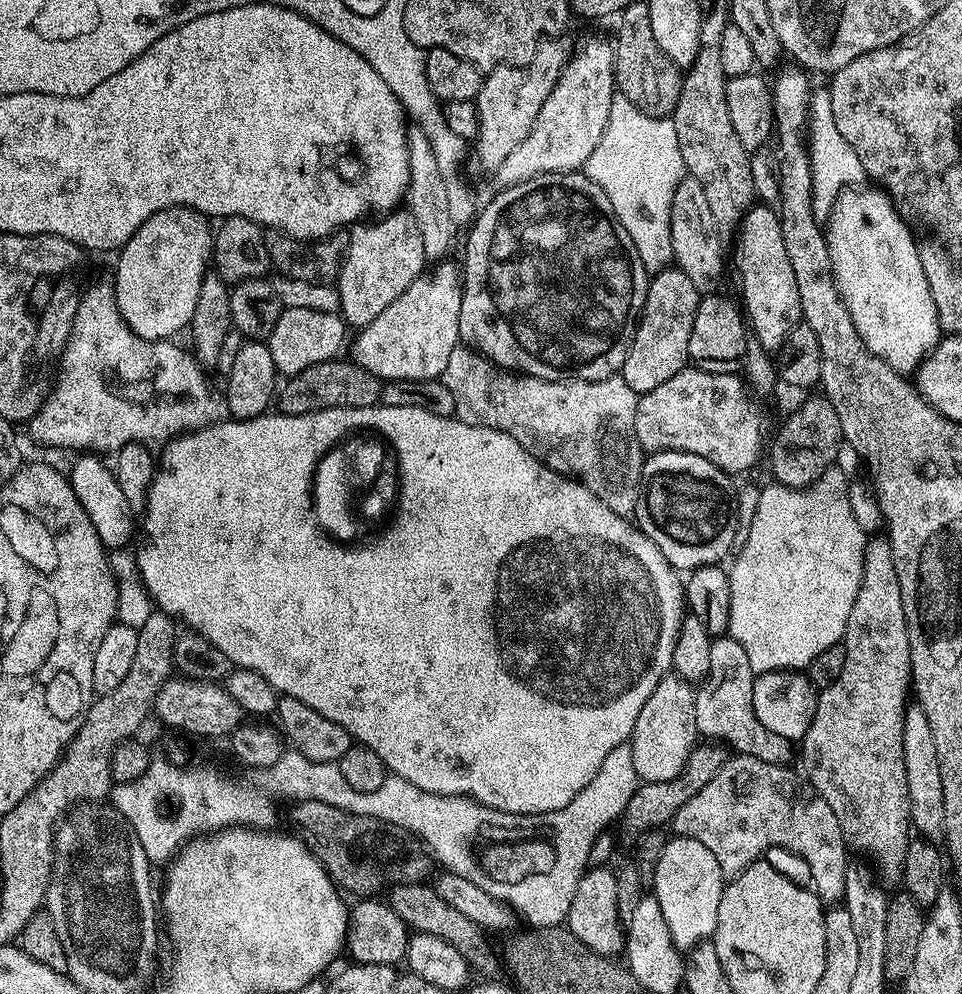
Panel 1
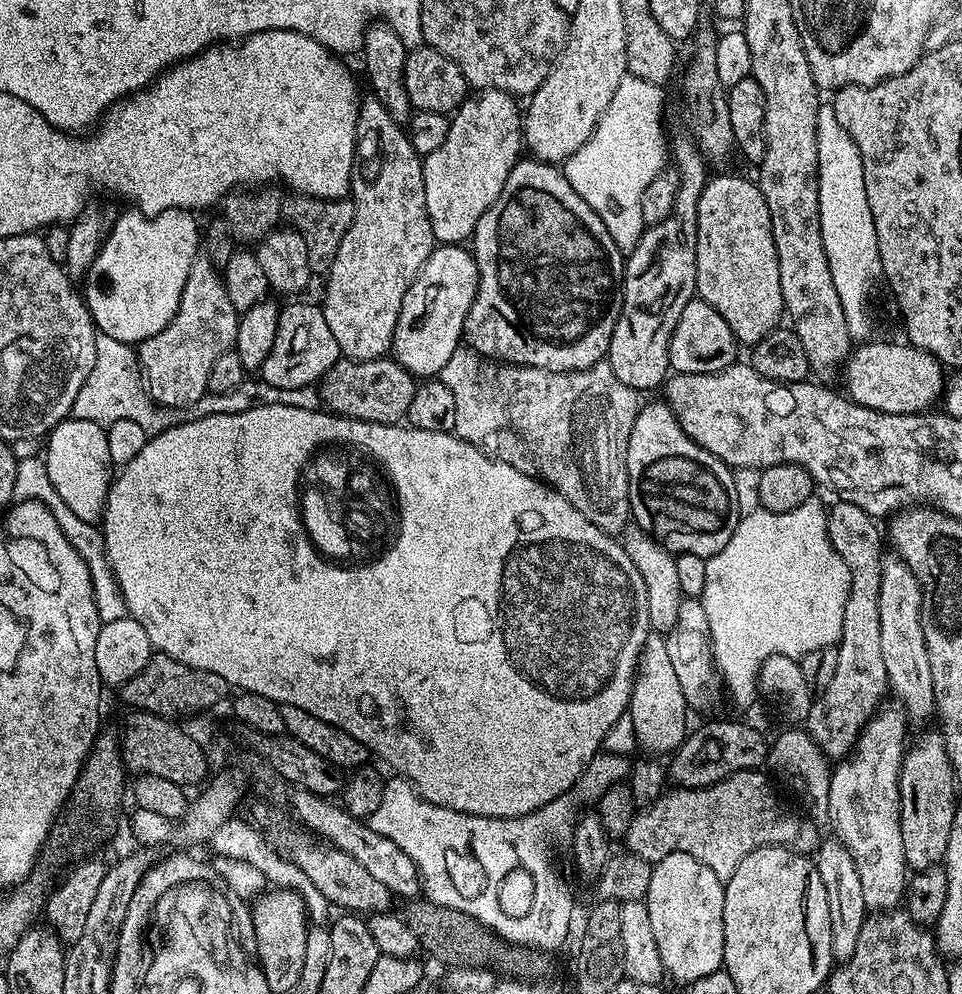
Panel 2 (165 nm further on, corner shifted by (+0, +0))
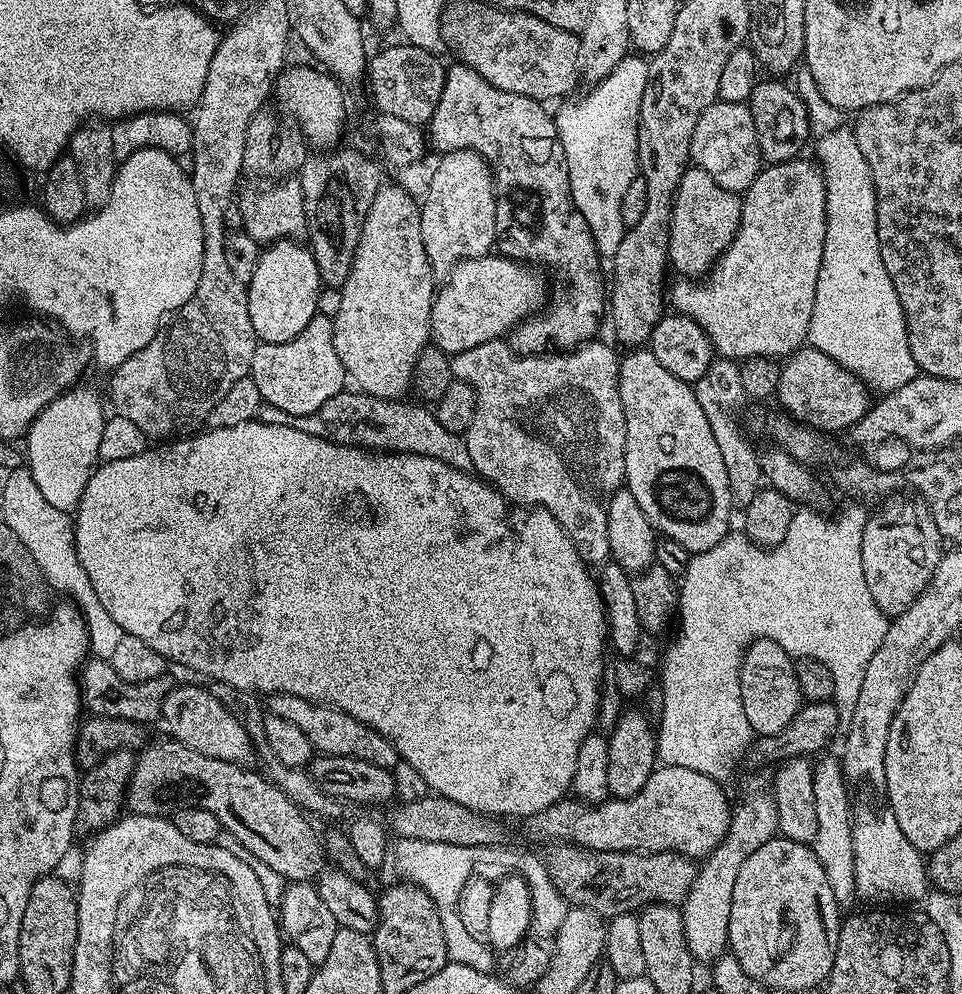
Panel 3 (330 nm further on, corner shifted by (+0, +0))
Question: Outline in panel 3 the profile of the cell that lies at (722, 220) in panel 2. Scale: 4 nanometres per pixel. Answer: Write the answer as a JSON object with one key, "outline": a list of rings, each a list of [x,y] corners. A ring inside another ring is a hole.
{"outline":[[[690,166],[676,187],[668,235],[668,262],[684,278],[700,278],[730,246],[740,225],[741,197],[723,189],[704,168]]]}

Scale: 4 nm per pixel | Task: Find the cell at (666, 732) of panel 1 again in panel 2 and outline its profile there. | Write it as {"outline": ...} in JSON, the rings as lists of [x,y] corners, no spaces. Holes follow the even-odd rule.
{"outline":[[[649,634],[640,655],[640,666],[636,669],[636,681],[632,684],[626,713],[627,719],[632,719],[632,732],[636,735],[637,742],[645,748],[645,753],[672,754],[690,732],[688,715],[690,709],[666,650],[666,639],[660,634]]]}

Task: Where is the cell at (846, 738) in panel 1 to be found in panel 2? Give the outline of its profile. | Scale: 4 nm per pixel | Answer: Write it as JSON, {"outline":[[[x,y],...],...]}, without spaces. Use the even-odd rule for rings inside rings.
{"outline":[[[837,499],[835,503],[833,508],[827,509],[828,537],[834,550],[838,550],[842,562],[846,562],[846,570],[850,570],[850,594],[846,602],[846,614],[842,614],[842,634],[838,641],[838,667],[834,670],[830,686],[819,689],[818,695],[813,699],[808,711],[806,731],[813,742],[823,750],[825,756],[843,758],[852,751],[860,731],[864,729],[868,719],[885,703],[884,695],[887,697],[890,692],[886,665],[882,658],[882,626],[878,622],[878,586],[882,586],[882,562],[886,555],[886,544],[882,539],[881,525],[879,528],[876,525],[879,523],[873,516],[866,514],[866,510],[854,506],[854,502],[842,499]]]}

